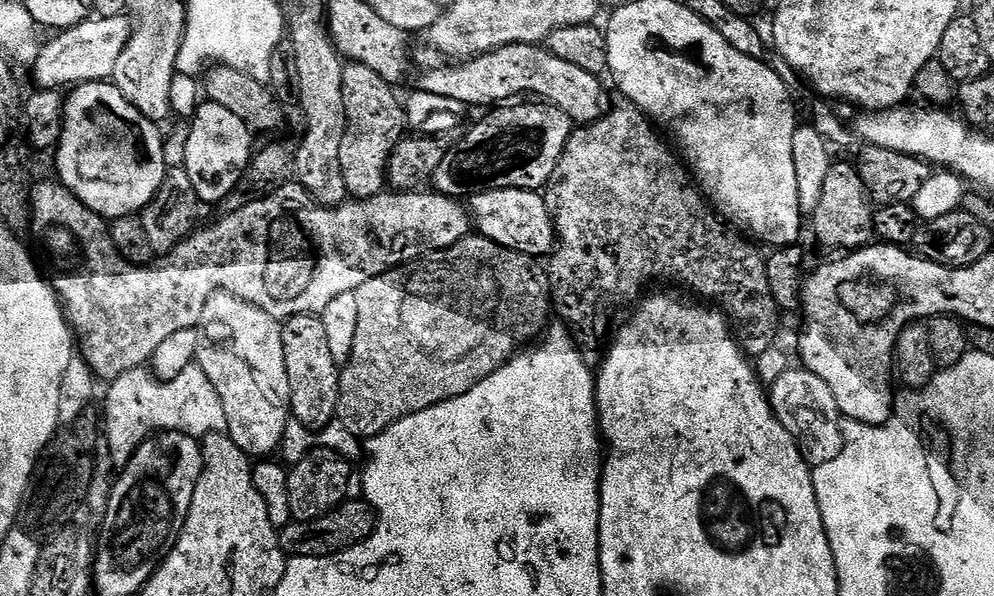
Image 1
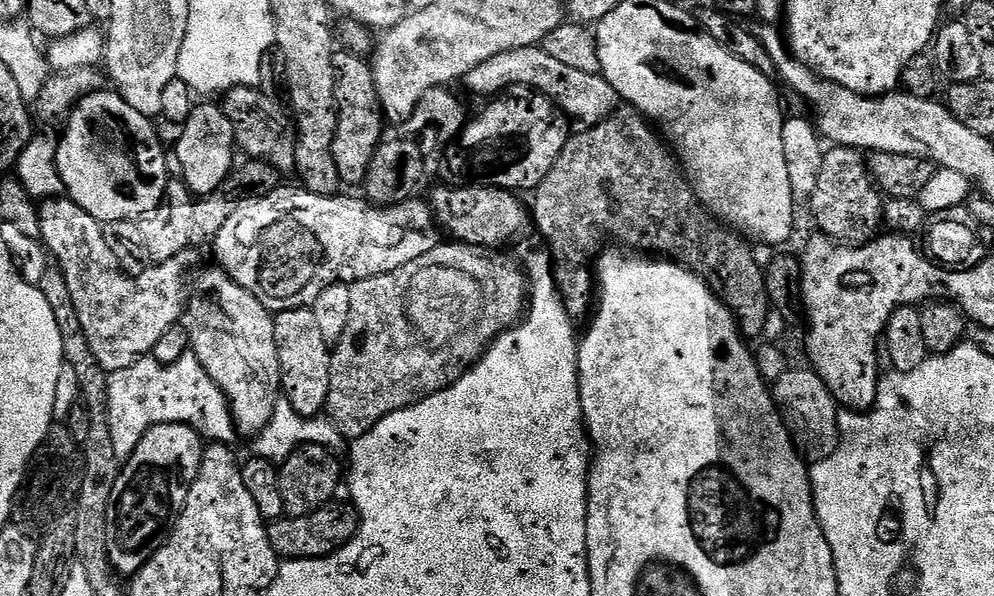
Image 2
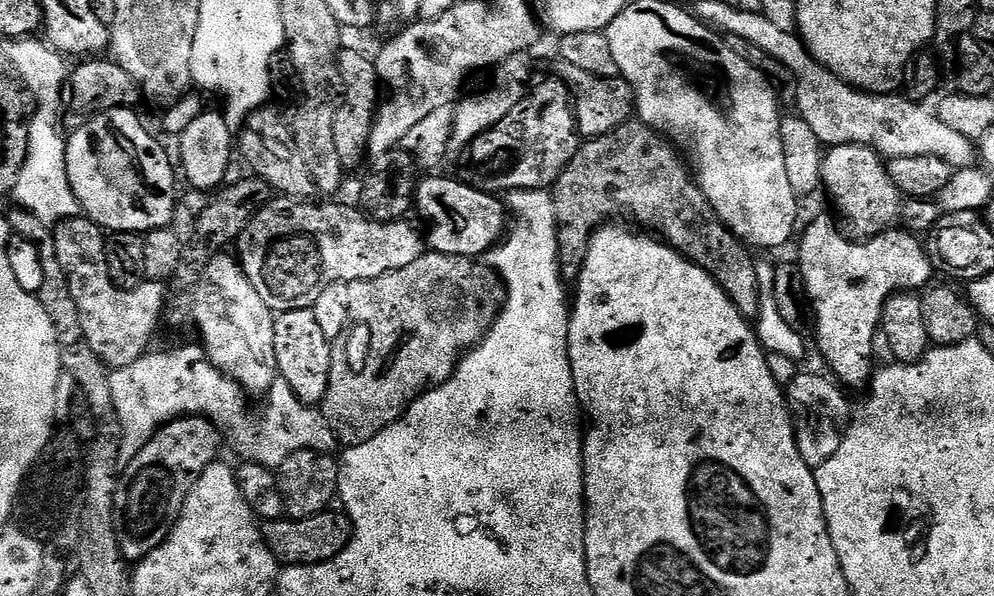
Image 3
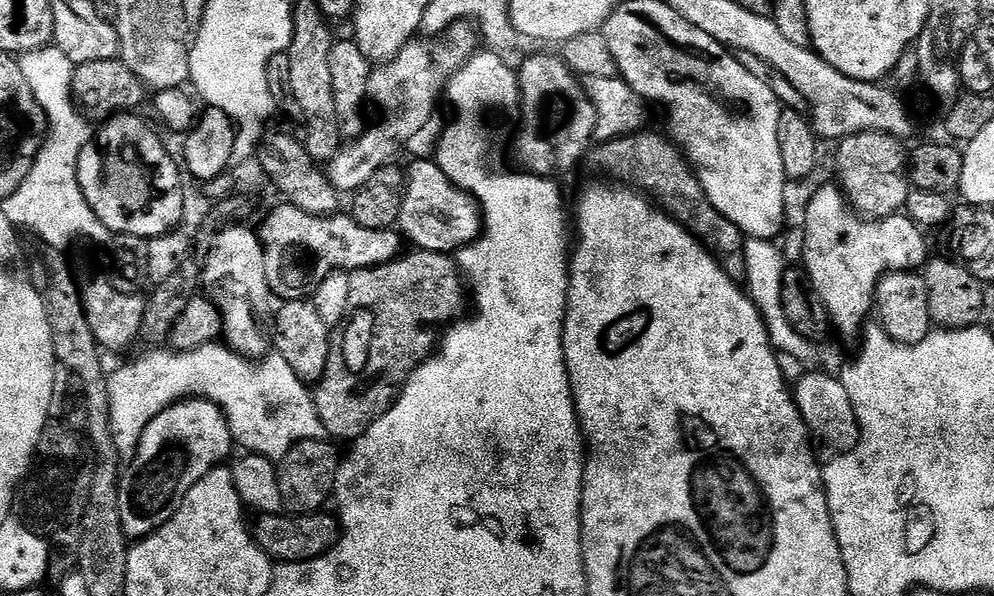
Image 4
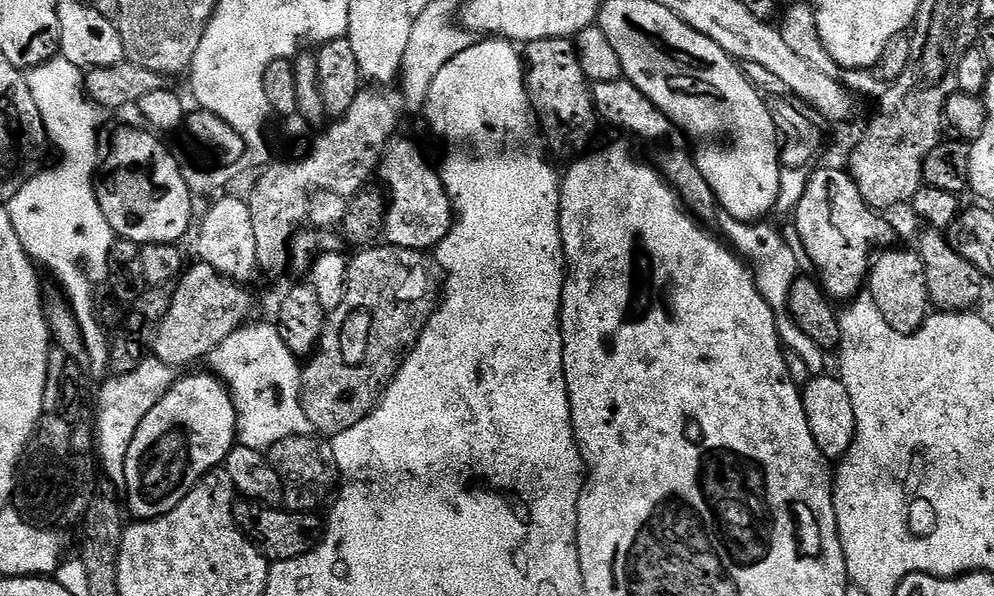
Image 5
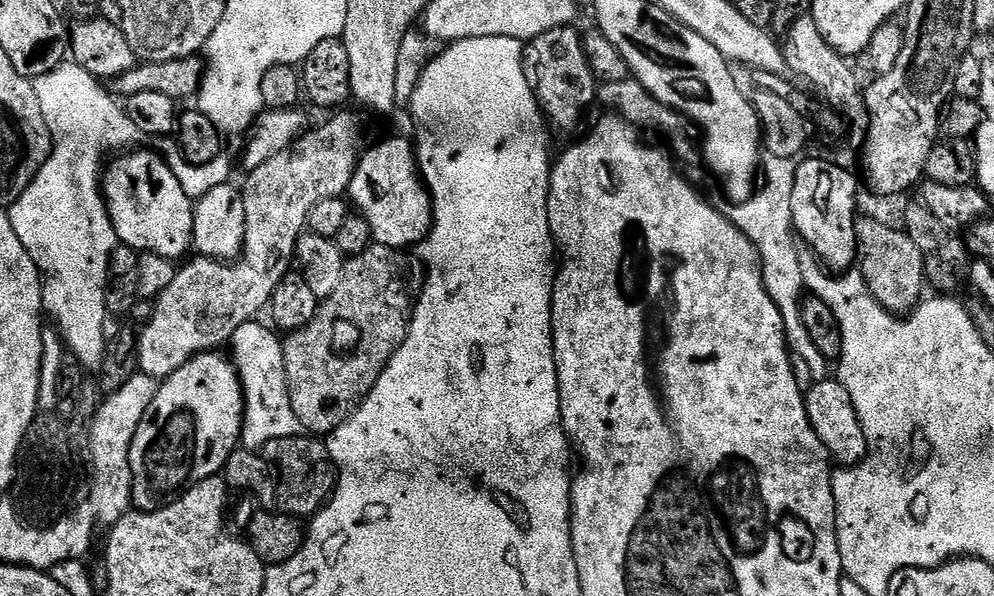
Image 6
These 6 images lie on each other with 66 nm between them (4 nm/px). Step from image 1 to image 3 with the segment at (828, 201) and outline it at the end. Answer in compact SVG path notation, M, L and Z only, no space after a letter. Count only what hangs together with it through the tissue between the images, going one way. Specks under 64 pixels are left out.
M864 144L833 145L823 155L821 185L837 210L849 220L855 237L871 239L889 231L902 210L902 193L890 178L887 163L874 148Z

